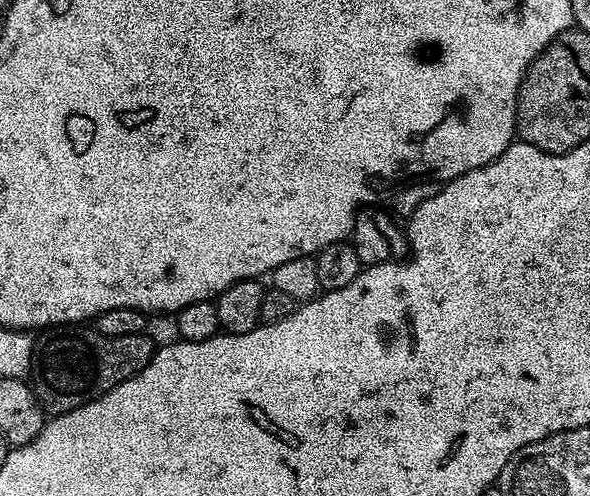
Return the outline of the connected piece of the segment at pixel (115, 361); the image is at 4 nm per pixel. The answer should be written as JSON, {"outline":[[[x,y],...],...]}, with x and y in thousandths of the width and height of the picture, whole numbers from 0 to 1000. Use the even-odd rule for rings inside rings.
{"outline":[[[153,657],[81,661],[63,671],[47,766],[73,825],[100,839],[183,794],[183,786],[244,746],[263,708],[264,694],[247,673],[190,681]]]}

